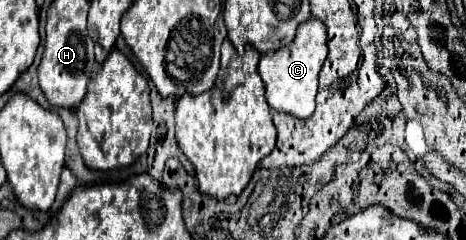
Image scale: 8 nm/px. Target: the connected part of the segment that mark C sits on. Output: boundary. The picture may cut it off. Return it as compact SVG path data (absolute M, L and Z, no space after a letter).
M310 18L308 22L300 24L296 38L292 40L292 44L276 50L276 52L266 52L260 58L258 64L258 72L264 80L266 86L266 100L270 104L270 108L278 110L278 112L286 112L292 114L296 118L308 118L314 112L314 98L316 98L316 90L318 90L318 72L328 56L328 32L322 20Z

